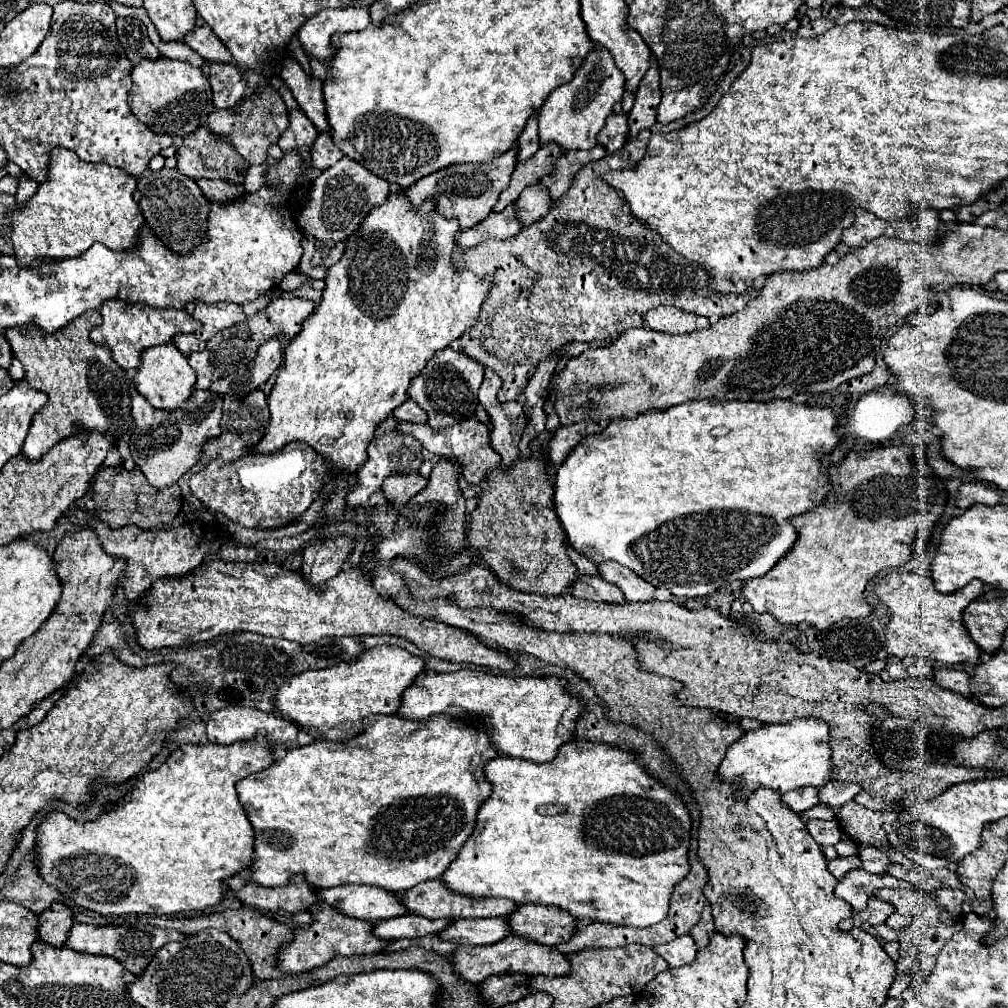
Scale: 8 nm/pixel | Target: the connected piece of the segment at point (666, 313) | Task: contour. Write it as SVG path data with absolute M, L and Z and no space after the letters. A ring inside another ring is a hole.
M673 306L651 308L649 312L645 312L643 320L651 330L661 330L661 332L671 332L671 334L701 330L701 328L709 326L707 318L695 316L691 312L683 312Z

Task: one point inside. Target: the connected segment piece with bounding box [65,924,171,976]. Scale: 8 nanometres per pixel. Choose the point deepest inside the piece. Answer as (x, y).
(134, 946)

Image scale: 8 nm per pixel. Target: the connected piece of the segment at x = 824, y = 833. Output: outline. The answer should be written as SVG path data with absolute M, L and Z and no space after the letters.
M809 820L807 830L813 836L813 840L821 846L835 846L841 840L841 828L837 820Z

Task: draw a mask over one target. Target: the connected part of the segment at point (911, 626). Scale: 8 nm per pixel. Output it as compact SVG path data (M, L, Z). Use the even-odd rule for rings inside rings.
M899 570L881 578L875 584L873 594L889 610L889 624L885 630L885 648L897 658L921 656L931 658L943 664L961 664L961 662L979 662L981 650L969 638L961 624L961 614L971 600L983 594L985 586L979 580L971 580L961 592L943 594L933 586L933 578L925 570Z

